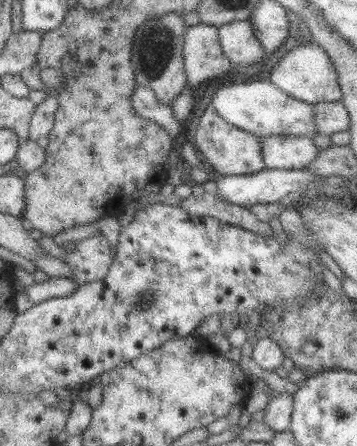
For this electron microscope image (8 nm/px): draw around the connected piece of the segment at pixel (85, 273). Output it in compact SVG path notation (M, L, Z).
M93 235L81 241L75 241L75 249L68 252L64 262L71 268L69 278L78 285L85 282L102 280L113 261L106 237Z

